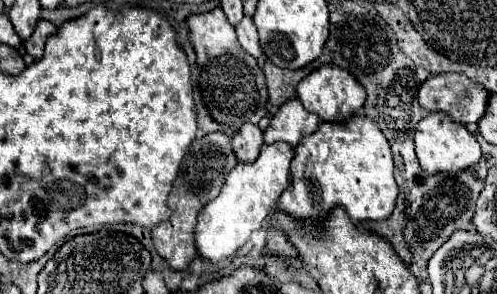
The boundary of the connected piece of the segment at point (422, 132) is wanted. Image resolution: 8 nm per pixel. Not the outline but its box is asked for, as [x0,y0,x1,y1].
[414,112,480,172]

